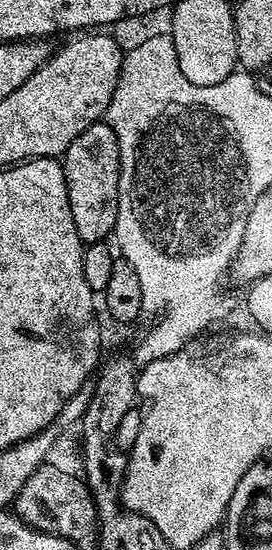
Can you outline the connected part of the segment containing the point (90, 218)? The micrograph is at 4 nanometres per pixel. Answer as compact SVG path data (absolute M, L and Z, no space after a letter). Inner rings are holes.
M103 120L92 124L92 128L84 128L84 132L80 132L80 136L76 136L72 144L68 144L61 163L68 188L68 204L72 208L72 224L76 224L76 232L80 240L84 244L107 241L116 228L118 197L120 196L120 144L109 122Z

